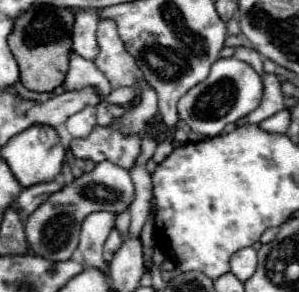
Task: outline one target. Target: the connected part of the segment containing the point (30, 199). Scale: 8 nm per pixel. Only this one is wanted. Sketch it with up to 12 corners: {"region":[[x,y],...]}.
{"region":[[58,181],[26,187],[18,197],[20,217],[36,211],[52,193],[64,189]]}

